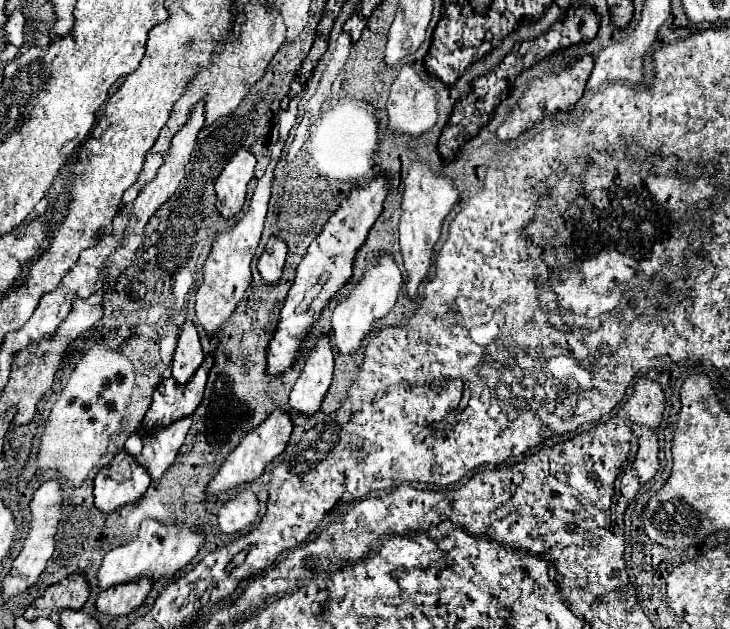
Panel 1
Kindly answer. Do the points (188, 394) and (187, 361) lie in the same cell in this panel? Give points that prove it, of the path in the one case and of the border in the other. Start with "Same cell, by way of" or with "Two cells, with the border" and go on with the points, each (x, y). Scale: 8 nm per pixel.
Two cells, with the border (172, 377), (175, 378), (175, 381), (180, 386), (186, 385), (195, 375), (195, 371), (203, 364), (206, 356)

